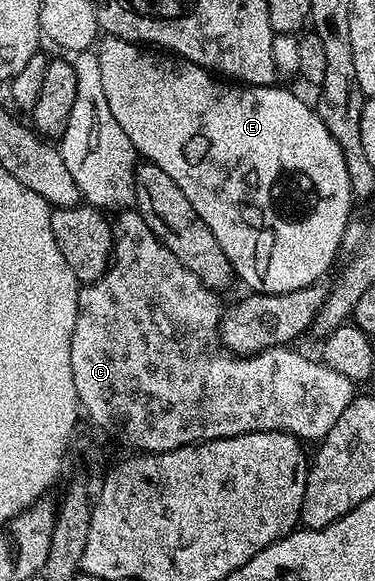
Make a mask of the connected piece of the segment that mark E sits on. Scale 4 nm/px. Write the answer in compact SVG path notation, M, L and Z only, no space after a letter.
M105 37L100 40L99 70L103 72L103 89L107 92L107 105L111 105L111 113L115 121L119 121L119 129L127 133L131 145L136 149L142 160L159 165L179 189L191 201L195 213L209 226L215 241L227 253L229 263L233 266L238 280L249 286L248 290L263 295L292 295L294 291L303 291L314 286L316 279L321 279L329 271L329 266L337 259L337 250L345 239L345 230L349 227L349 218L353 215L355 196L351 183L351 173L347 169L347 161L339 141L331 135L320 114L313 111L293 91L288 91L282 85L271 87L251 87L238 85L233 81L226 81L206 68L189 63L186 59L174 57L169 53L158 53L153 49L146 49L140 43L129 43L125 39Z

